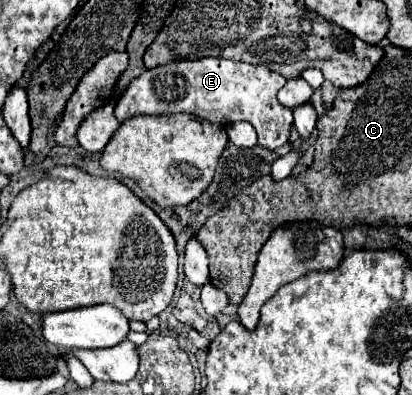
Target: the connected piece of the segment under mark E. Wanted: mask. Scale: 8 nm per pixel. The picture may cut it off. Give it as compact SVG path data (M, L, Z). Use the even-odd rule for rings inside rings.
M214 57L196 61L174 61L154 69L146 69L140 77L136 77L116 103L114 115L120 123L134 115L168 113L188 113L218 125L248 121L256 129L258 145L274 151L288 141L292 127L292 111L282 107L276 99L276 91L282 89L284 83L286 79L280 73L264 65L250 65L244 61Z

